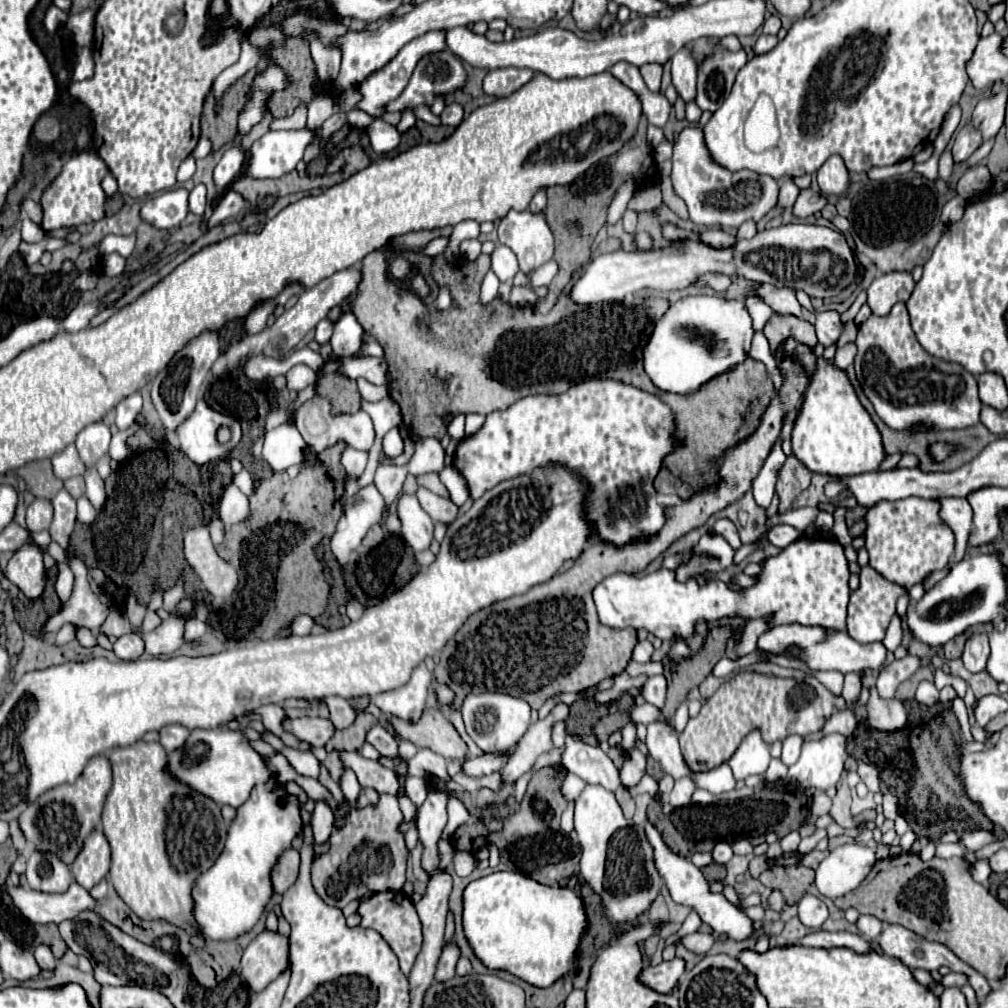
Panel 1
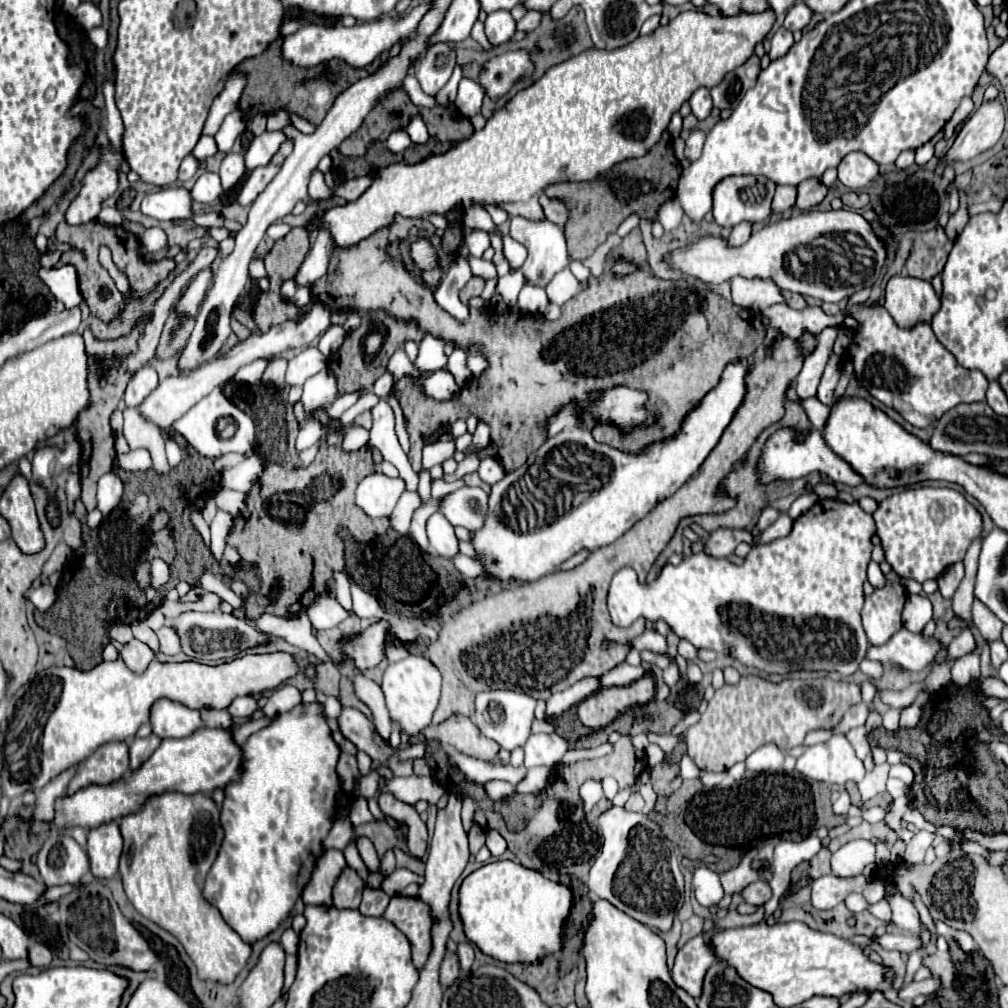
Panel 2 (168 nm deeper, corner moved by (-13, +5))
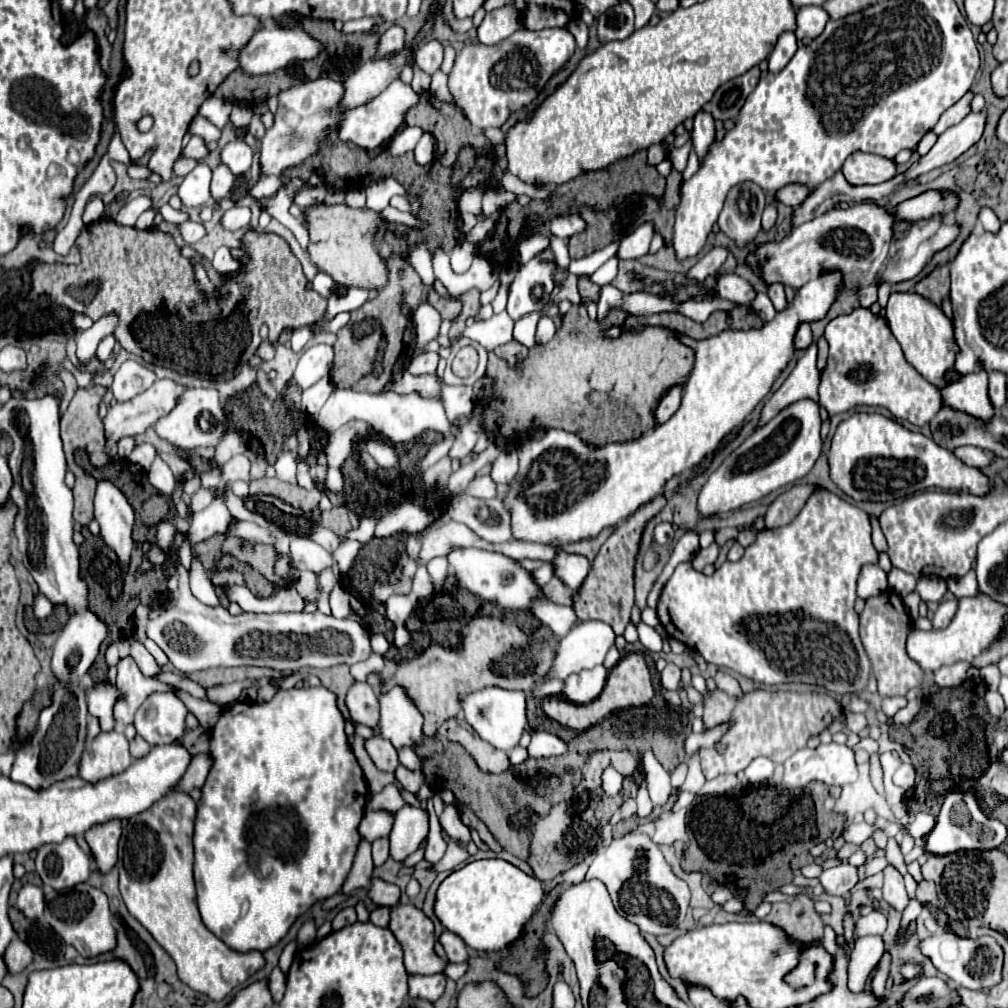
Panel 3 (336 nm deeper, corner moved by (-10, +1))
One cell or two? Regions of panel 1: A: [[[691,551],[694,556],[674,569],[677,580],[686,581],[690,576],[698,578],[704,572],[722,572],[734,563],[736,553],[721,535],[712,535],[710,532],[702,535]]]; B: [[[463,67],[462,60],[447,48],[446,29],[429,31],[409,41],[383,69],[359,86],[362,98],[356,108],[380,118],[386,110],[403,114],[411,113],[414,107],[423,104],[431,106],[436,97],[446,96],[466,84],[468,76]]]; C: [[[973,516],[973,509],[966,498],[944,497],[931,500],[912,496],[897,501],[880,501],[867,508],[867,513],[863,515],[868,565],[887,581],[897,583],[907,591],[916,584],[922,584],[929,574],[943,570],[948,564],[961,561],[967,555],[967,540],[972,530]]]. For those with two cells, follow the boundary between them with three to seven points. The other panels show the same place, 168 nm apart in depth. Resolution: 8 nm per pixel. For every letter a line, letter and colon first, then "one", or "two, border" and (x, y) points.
A: one
B: two, border (447, 48), (426, 54), (414, 66), (408, 82), (402, 91), (386, 106), (387, 109)
C: two, border (938, 500), (940, 503), (939, 515), (952, 530), (955, 539), (951, 562)

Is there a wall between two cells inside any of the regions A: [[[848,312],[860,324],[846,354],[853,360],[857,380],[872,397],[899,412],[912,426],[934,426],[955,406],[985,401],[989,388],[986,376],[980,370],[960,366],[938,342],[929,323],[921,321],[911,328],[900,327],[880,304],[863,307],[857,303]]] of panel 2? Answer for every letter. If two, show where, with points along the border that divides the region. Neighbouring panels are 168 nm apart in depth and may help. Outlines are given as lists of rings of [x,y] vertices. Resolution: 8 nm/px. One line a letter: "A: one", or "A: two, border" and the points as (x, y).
A: one

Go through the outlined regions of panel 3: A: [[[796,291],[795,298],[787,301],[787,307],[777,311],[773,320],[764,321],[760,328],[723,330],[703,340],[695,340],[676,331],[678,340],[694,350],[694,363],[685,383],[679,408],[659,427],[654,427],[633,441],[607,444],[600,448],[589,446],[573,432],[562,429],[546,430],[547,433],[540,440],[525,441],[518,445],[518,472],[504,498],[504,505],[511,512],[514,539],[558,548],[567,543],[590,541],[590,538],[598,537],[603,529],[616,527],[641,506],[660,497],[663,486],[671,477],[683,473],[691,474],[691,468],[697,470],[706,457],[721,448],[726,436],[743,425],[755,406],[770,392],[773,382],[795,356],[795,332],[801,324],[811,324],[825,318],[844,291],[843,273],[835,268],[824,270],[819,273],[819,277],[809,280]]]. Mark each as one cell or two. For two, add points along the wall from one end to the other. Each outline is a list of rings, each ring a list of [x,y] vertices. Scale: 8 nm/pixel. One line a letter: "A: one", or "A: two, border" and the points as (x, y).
A: one

